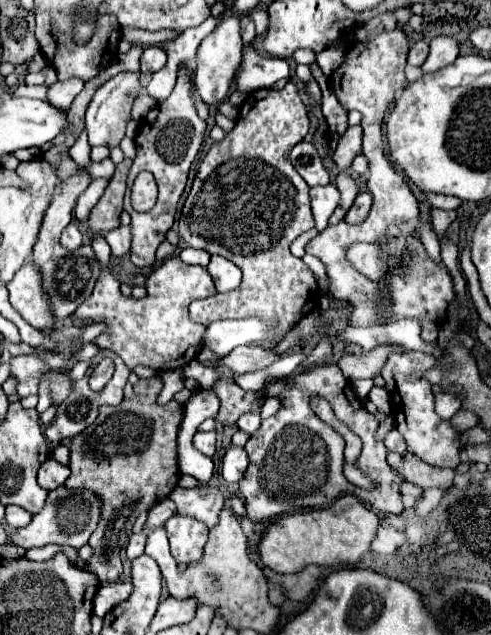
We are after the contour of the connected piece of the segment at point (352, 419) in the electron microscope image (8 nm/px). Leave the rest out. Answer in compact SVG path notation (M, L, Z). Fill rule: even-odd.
M324 365L306 373L298 373L292 383L272 381L266 385L266 393L272 397L280 397L282 407L274 417L264 419L260 429L252 433L246 443L252 467L246 469L240 481L240 493L246 499L250 521L260 523L282 513L308 511L310 507L328 507L344 493L354 495L356 499L368 503L378 511L402 513L402 479L398 479L398 475L390 471L390 465L386 463L384 443L374 441L378 423L374 415L364 409L364 403L358 401L352 385L346 381L336 365ZM316 395L326 399L332 405L334 415L362 439L362 453L356 467L376 483L376 489L356 487L344 477L342 437L330 425L312 415L310 399Z

